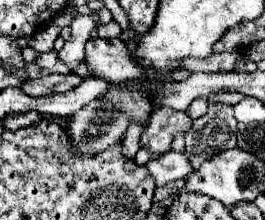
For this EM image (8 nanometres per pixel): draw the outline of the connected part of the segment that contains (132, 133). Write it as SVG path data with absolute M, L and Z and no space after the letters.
M130 121L130 125L128 125L128 131L126 131L126 137L124 137L124 155L128 157L134 157L136 155L136 151L140 149L140 139L142 139L142 135L144 135L144 131L146 131L146 125L142 125L142 123L138 123L138 121Z

